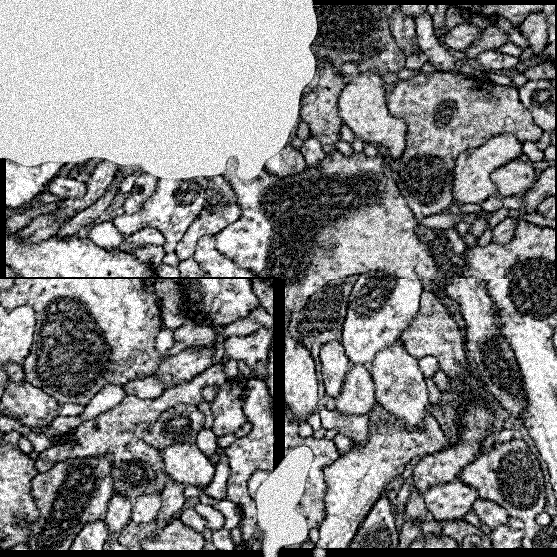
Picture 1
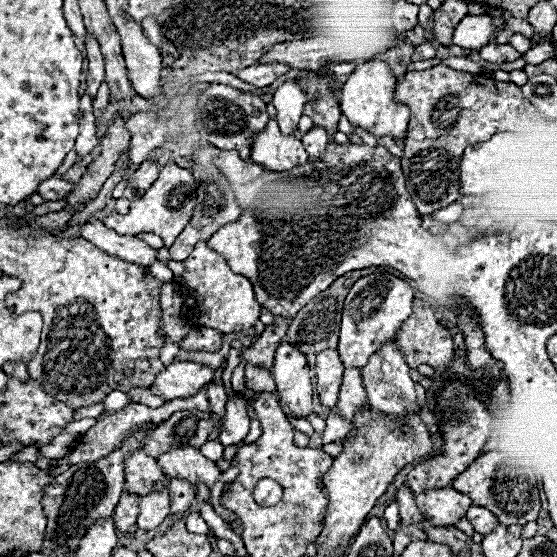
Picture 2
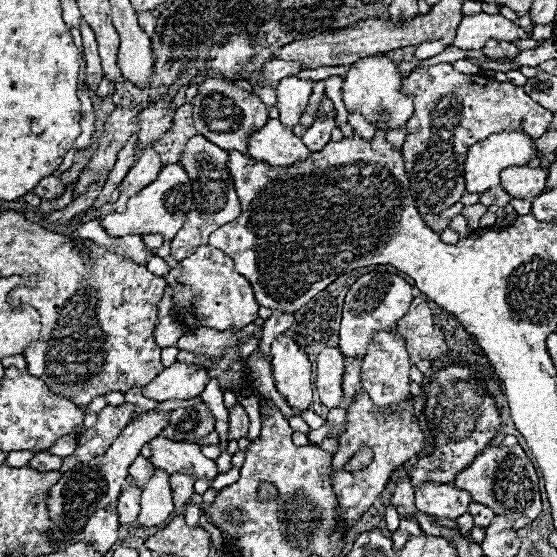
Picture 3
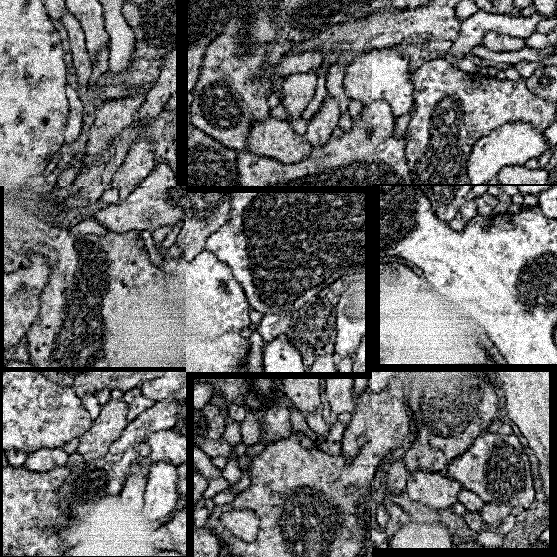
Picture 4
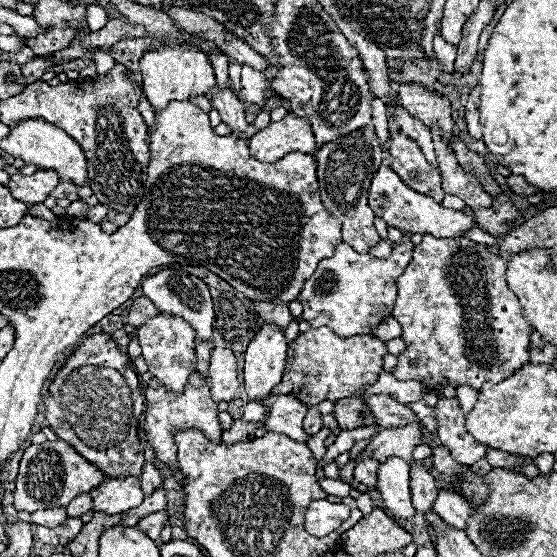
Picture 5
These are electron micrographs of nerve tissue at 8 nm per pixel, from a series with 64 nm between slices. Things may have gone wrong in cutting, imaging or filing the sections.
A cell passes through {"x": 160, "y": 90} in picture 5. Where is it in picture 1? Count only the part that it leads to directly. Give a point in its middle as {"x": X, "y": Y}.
{"x": 363, "y": 106}

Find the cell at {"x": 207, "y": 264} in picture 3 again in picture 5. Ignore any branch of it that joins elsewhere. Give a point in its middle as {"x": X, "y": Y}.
{"x": 351, "y": 294}

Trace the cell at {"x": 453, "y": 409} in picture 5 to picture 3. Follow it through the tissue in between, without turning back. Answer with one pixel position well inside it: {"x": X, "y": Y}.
{"x": 94, "y": 442}

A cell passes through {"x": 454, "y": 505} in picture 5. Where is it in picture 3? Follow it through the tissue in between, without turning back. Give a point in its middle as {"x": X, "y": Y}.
{"x": 101, "y": 529}

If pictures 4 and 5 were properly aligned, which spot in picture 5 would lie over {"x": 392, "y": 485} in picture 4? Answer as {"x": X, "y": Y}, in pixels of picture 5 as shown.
{"x": 155, "y": 494}

